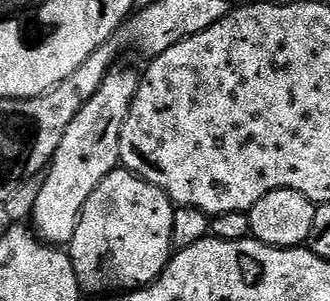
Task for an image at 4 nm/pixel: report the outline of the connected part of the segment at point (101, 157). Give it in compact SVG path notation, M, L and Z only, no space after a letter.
M114 68L103 80L99 92L83 104L79 116L71 120L63 140L59 140L59 148L53 161L44 171L43 186L36 197L31 215L31 226L38 238L58 248L68 247L75 236L75 228L79 228L79 216L83 212L83 204L99 188L101 181L119 166L119 136L123 128L123 120L127 120L129 105L135 100L138 71Z

